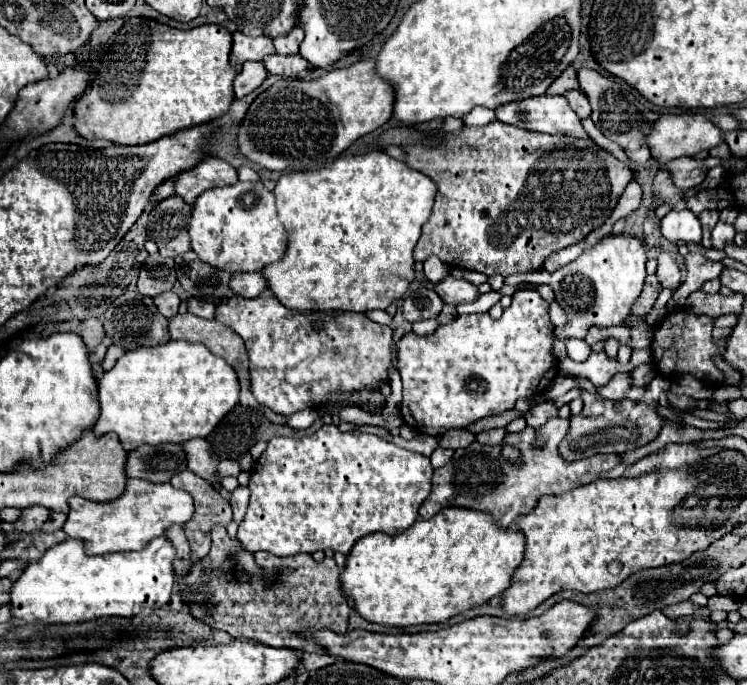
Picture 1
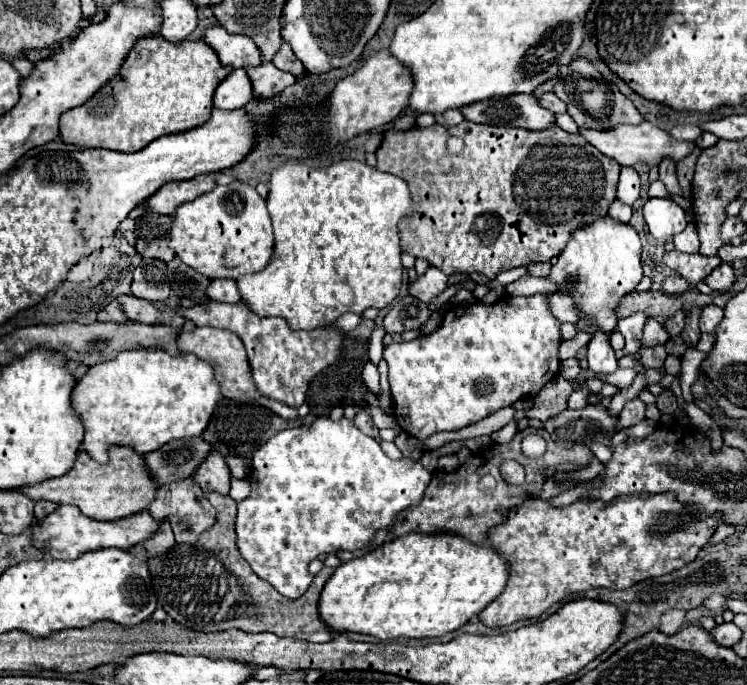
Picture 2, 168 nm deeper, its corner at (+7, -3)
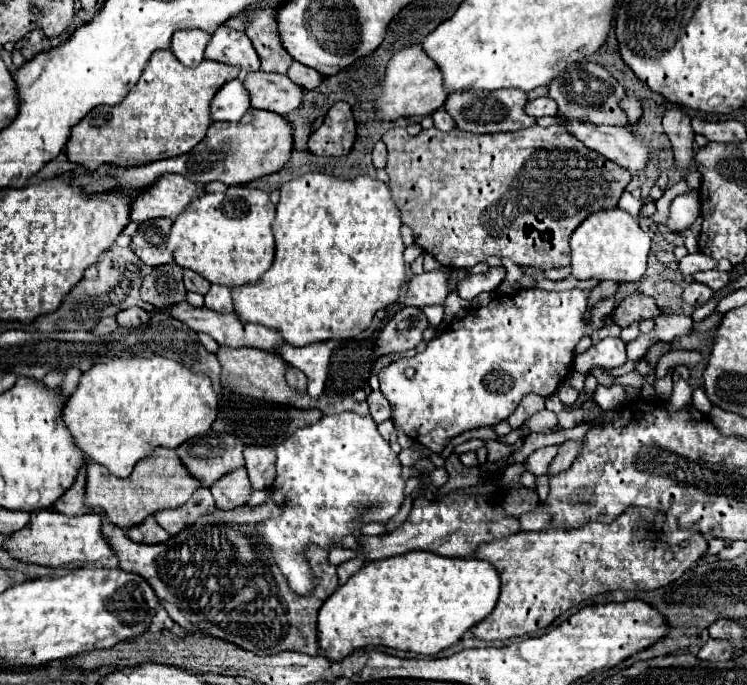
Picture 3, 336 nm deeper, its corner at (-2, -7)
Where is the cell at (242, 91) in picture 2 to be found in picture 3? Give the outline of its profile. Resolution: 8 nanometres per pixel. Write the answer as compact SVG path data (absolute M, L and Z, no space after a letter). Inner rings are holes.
M241 80L227 82L211 102L211 118L213 120L227 120L237 122L245 116L245 112L251 108L251 98L247 88Z

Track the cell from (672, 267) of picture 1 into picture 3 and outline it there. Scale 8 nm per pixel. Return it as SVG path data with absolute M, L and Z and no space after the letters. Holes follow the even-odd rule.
M691 282L685 290L683 290L683 300L687 304L693 304L693 306L701 306L705 304L709 298L713 296L713 290L705 284L699 284L699 282Z

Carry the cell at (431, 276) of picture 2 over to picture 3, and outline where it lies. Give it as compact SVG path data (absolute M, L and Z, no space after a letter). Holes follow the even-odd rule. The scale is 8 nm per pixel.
M437 268L433 272L423 272L411 278L405 304L417 306L417 308L425 308L429 304L443 304L447 294L449 294L447 270Z

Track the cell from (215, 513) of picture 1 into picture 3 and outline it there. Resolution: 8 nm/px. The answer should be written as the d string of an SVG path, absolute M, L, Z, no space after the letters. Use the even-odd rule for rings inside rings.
M197 488L195 494L183 506L155 512L155 520L171 536L175 536L175 534L191 528L199 518L211 516L215 510L217 510L217 506L215 506L215 500L213 500L209 488Z

